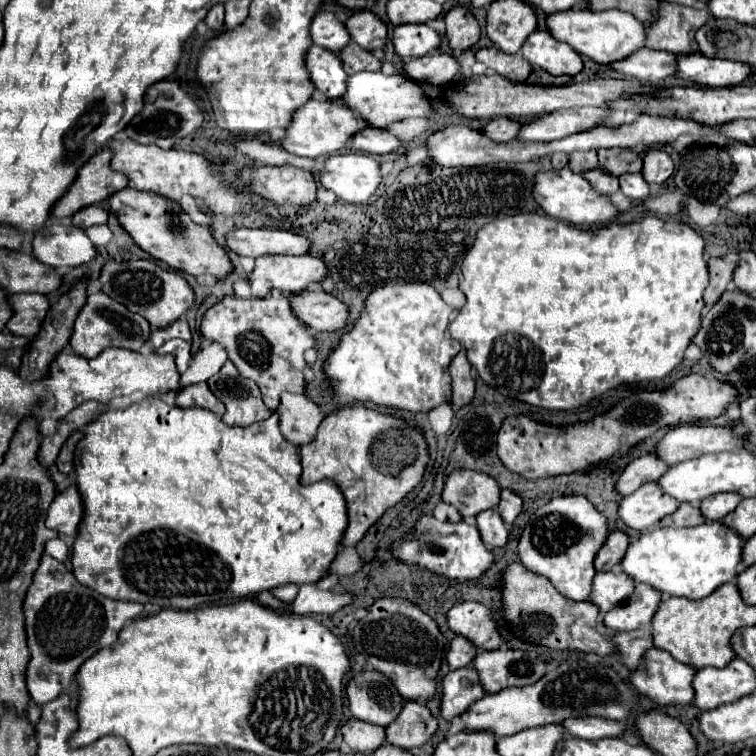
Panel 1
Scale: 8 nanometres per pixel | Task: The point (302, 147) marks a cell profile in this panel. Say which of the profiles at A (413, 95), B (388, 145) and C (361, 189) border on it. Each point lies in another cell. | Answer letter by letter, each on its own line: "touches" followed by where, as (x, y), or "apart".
A: touches (354, 112)
B: touches (355, 132)
C: touches (332, 154)

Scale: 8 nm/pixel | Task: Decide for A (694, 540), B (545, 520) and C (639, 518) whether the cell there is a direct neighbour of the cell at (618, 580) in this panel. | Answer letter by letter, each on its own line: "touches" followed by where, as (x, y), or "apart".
A: touches (626, 574)
B: touches (591, 586)
C: apart

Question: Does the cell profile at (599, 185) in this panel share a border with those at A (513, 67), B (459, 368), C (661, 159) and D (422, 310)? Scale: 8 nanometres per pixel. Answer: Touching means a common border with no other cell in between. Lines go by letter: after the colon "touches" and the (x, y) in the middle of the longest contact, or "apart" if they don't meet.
A: apart
B: apart
C: apart
D: apart

